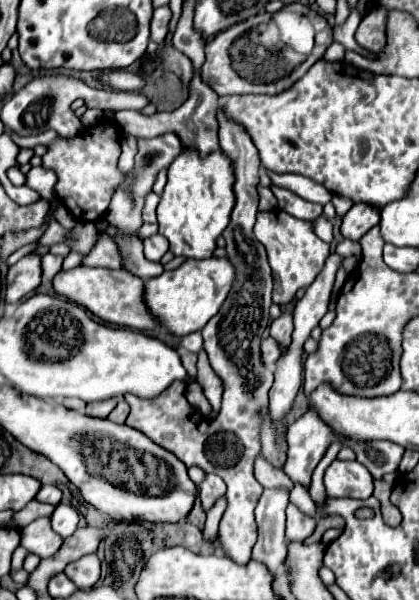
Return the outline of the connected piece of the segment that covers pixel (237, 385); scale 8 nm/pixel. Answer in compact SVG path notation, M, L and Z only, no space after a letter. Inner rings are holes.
M219 109L219 143L223 153L231 159L233 165L233 173L235 173L235 183L233 183L233 191L235 191L235 207L231 213L231 221L227 225L227 229L223 231L223 237L227 241L227 257L229 261L235 265L237 271L237 279L235 285L229 293L229 297L225 299L223 307L219 309L217 317L213 317L213 321L209 321L203 327L203 339L205 345L203 349L207 349L209 355L209 363L213 367L213 371L221 377L225 391L223 391L223 407L219 417L213 423L185 423L195 410L187 402L185 393L187 383L183 381L175 381L169 389L165 389L165 393L161 393L161 397L155 399L139 399L133 395L127 395L127 403L131 407L131 413L127 417L127 425L141 431L143 435L147 435L151 441L155 441L157 445L165 447L167 451L175 453L177 457L181 457L181 461L191 467L191 465L199 465L203 467L205 473L215 473L219 475L225 485L227 485L227 511L219 523L219 533L221 533L221 545L223 545L223 553L227 557L231 557L235 563L245 563L251 559L251 549L257 541L257 523L253 517L253 509L257 507L257 501L263 493L261 483L255 479L253 475L253 461L255 457L261 453L261 425L263 425L263 415L261 411L267 409L269 405L269 389L273 385L273 371L269 371L265 367L265 363L261 361L261 341L265 337L265 331L269 327L269 305L271 305L271 291L273 291L273 281L271 281L271 269L267 263L267 255L265 255L265 247L255 239L253 235L253 225L255 225L255 215L257 215L257 183L259 183L259 155L255 145L251 143L249 135L235 123L227 121Z

